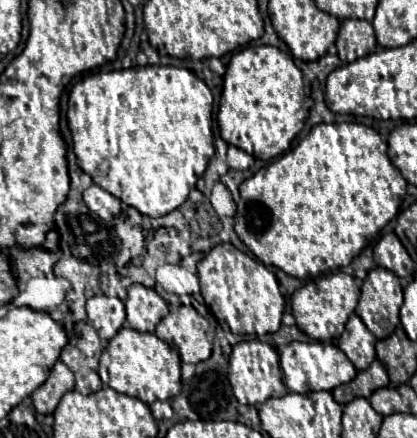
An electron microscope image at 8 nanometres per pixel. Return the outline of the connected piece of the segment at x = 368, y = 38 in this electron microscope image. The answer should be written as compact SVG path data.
M342 20L336 48L342 64L354 62L364 54L372 54L378 48L372 24L366 20Z

